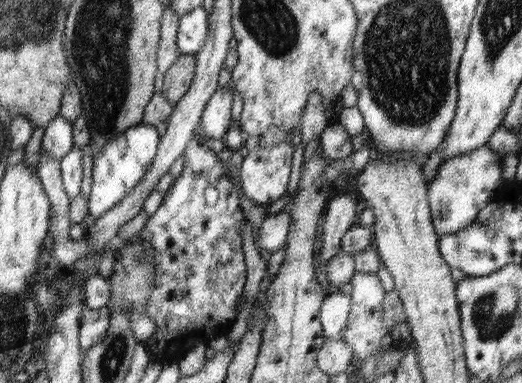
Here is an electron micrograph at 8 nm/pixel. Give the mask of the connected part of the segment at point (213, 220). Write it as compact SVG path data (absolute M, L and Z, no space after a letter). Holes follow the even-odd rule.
M201 125L197 126L189 145L187 145L184 151L185 160L182 172L175 180L173 187L167 190L161 206L151 217L148 217L145 227L143 227L143 230L139 233L140 237L144 238L145 244L152 245L152 251L154 251L154 261L152 263L156 265L156 276L153 277L153 291L151 291L149 297L147 297L147 315L155 322L157 331L155 331L155 334L150 337L147 342L143 341L143 343L148 346L149 355L154 357L161 365L163 365L166 360L177 361L199 343L208 345L211 338L217 335L227 335L234 325L235 307L237 307L237 311L239 311L237 300L239 300L241 291L243 291L243 285L245 285L245 259L243 259L243 249L241 249L241 233L237 233L237 231L241 229L241 219L243 219L243 213L241 213L241 207L239 207L239 195L237 195L237 193L239 193L239 187L235 187L235 183L229 181L223 160L219 159L219 157L207 147L207 138L208 137L205 137L205 134L203 134ZM209 187L217 189L217 201L215 201L213 205L209 205L207 199L205 199L205 191L207 191Z

